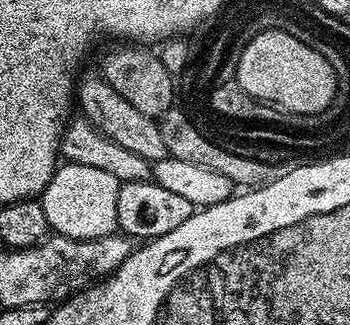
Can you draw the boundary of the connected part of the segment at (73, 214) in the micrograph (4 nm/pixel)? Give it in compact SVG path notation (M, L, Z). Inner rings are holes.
M63 163L55 170L41 194L48 230L69 239L101 239L118 230L117 191L120 182L98 167Z

